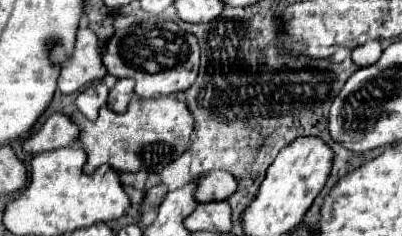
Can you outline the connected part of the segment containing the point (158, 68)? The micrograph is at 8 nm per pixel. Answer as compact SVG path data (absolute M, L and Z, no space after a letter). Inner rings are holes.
M143 21L125 31L115 31L101 51L103 65L113 77L135 79L135 93L143 99L185 91L197 77L199 47L193 35L169 31L167 21Z

